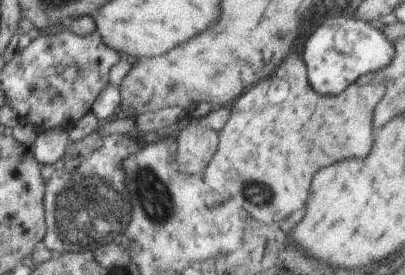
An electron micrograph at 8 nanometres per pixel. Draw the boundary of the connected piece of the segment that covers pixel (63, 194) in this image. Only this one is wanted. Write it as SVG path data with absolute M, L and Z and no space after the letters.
M97 131L77 142L70 141L65 154L55 164L41 166L44 178L45 192L43 195L43 208L45 211L45 224L47 227L41 245L47 247L54 256L73 252L90 250L95 245L105 246L114 241L117 233L130 223L130 193L124 187L123 161L142 149L138 141L128 134L112 134L100 136Z

